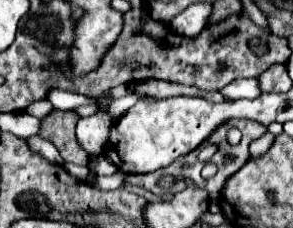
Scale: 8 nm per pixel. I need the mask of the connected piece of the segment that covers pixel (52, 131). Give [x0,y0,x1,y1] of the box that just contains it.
[38,109,89,165]

